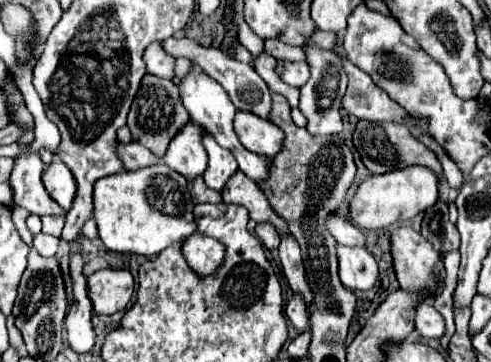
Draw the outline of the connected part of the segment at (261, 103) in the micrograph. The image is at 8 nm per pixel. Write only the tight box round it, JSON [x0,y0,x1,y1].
[161,37,271,117]

